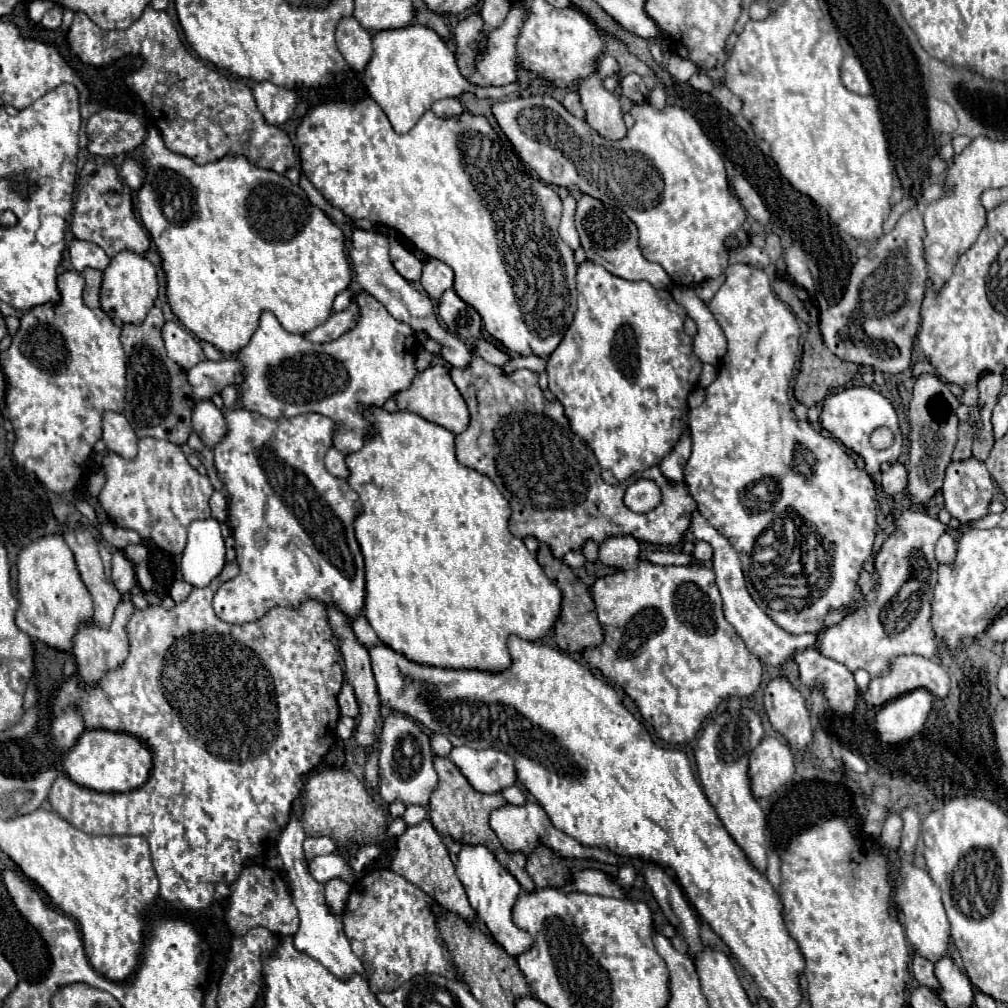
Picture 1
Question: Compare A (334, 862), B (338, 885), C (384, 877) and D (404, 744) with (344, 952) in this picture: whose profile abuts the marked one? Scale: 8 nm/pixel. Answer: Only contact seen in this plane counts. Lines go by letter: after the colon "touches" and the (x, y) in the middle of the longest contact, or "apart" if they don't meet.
A: touches (313, 876)
B: touches (328, 904)
C: touches (350, 946)
D: apart

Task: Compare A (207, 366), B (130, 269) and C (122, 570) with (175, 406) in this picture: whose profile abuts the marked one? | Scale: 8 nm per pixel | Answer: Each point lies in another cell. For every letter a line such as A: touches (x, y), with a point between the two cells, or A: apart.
A: touches (190, 386)
B: touches (139, 322)
C: apart

